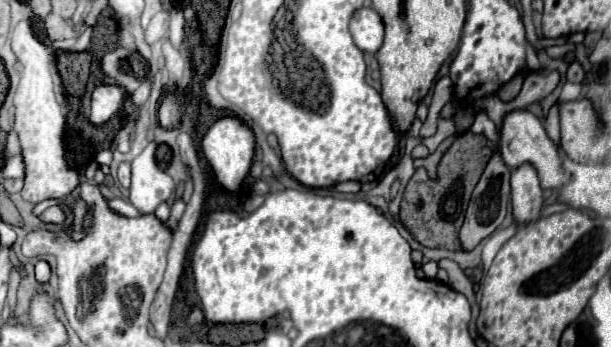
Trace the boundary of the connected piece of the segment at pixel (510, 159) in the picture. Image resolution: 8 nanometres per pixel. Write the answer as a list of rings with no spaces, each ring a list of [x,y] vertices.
[[[515,110],[515,112],[509,112],[503,120],[503,126],[499,131],[500,141],[499,149],[501,156],[503,156],[503,162],[513,170],[525,162],[533,164],[537,174],[539,174],[539,180],[541,180],[541,188],[561,188],[563,184],[569,182],[565,170],[561,170],[561,158],[559,158],[559,148],[553,144],[553,140],[547,136],[545,128],[543,128],[543,122],[531,114],[529,110]]]

